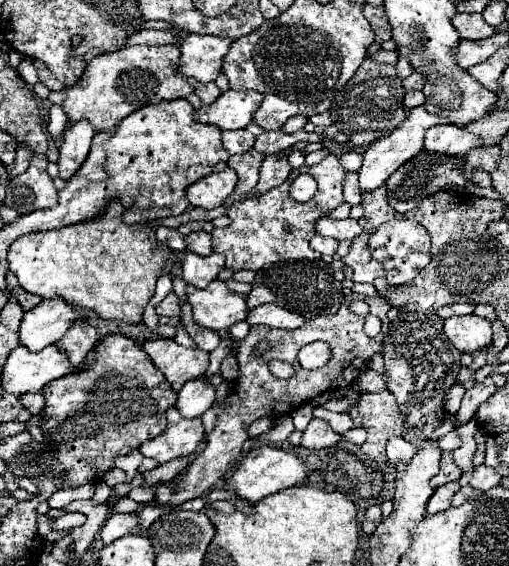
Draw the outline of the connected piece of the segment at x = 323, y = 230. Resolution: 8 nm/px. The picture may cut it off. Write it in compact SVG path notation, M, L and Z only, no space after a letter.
M322 215L316 221L316 231L326 237L334 237L338 241L354 241L364 229L356 219L332 219L328 215Z

